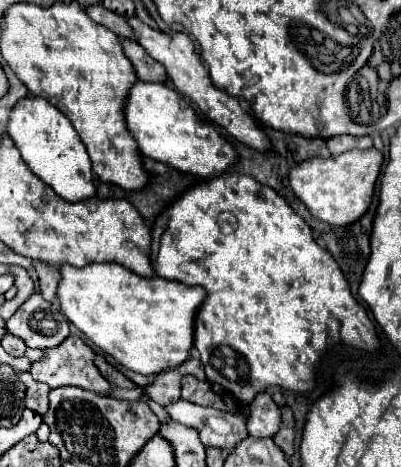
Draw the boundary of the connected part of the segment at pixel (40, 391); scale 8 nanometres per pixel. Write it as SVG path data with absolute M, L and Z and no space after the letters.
M18 372L20 380L28 386L26 390L26 406L34 412L38 412L40 416L48 412L48 394L50 394L50 386L36 382L30 372Z

